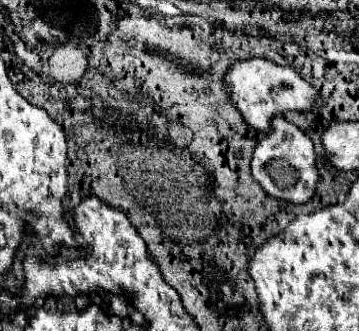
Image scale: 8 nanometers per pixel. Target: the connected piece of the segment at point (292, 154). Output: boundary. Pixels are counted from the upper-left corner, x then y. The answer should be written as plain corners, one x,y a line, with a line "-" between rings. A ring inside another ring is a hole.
283,116
271,118
271,128
261,138
253,150
251,158
251,174
255,182
261,184
261,188
281,200
289,200
295,204
309,202
315,194
317,184
317,166
315,166
315,152
309,136
301,132
295,124
287,122

